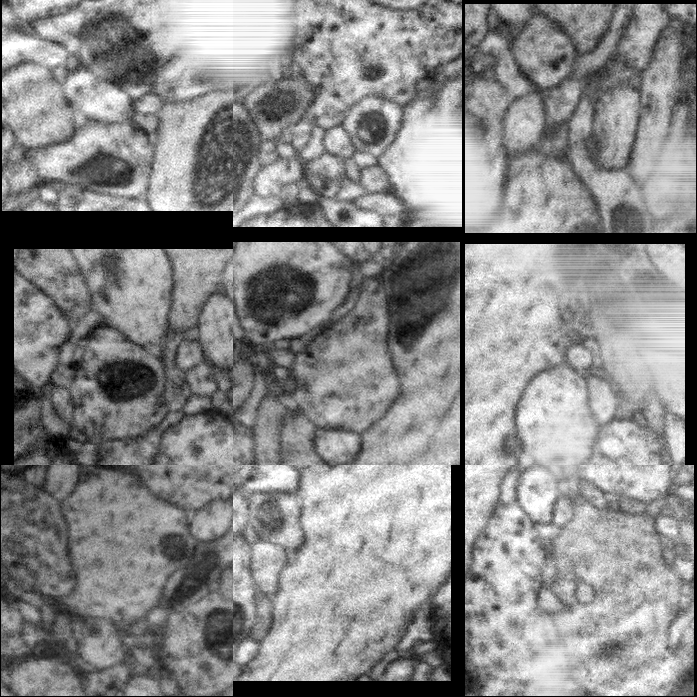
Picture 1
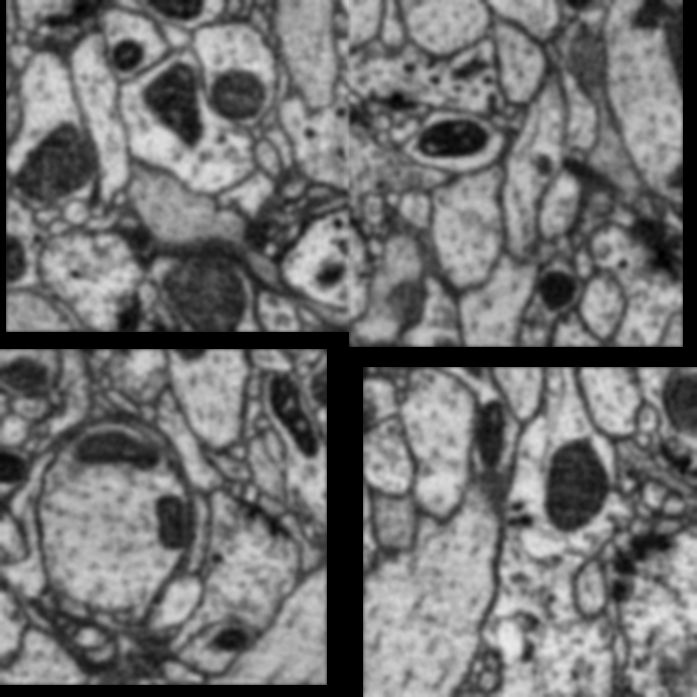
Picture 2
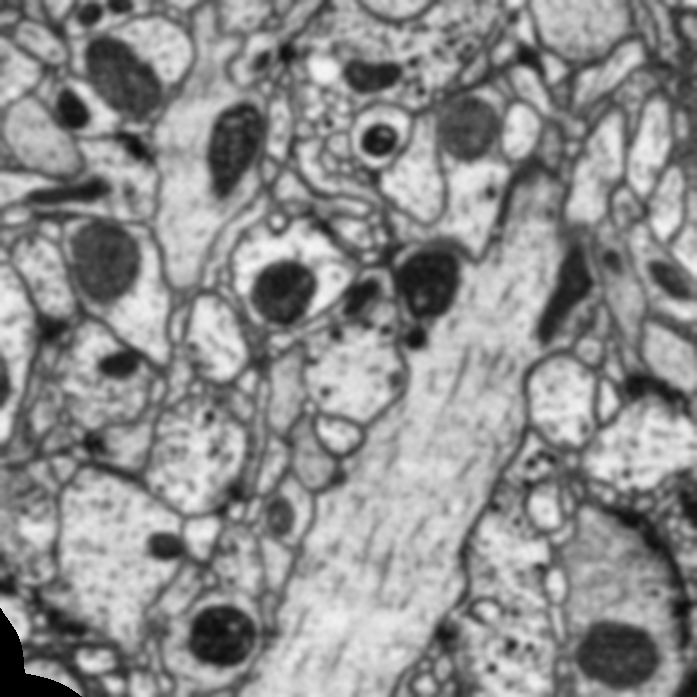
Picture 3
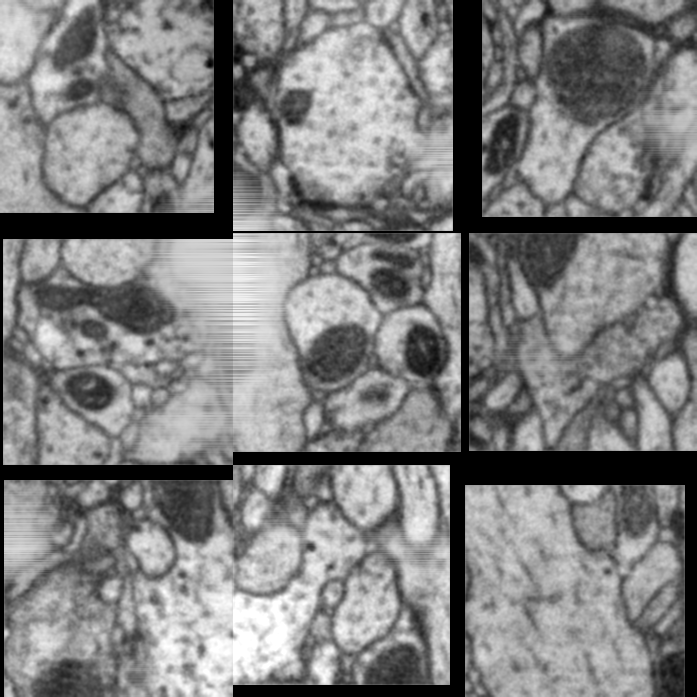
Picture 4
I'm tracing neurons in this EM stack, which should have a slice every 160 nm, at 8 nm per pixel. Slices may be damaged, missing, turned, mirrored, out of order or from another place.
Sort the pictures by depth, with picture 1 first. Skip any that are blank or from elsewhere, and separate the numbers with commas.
1, 3, 4, 2

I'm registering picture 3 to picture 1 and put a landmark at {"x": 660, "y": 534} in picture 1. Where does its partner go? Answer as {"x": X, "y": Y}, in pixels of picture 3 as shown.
{"x": 664, "y": 536}

